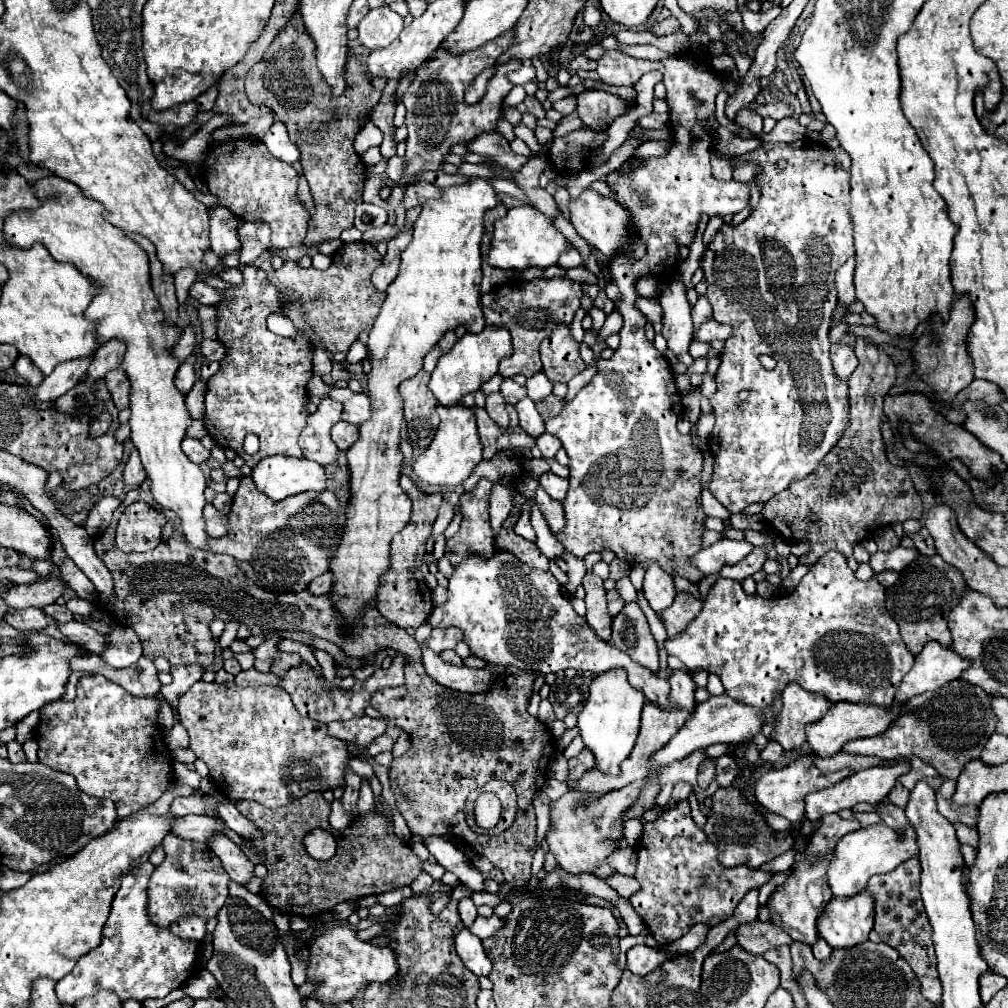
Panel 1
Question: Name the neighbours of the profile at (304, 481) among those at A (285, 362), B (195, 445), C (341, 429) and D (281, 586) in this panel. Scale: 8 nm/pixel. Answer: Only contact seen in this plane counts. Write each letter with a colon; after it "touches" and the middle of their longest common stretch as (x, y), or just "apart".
A: touches (277, 454)
B: apart
C: apart
D: touches (283, 498)

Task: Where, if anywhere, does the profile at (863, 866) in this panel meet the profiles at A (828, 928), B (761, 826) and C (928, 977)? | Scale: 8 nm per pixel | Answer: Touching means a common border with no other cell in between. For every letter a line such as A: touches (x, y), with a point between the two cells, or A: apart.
A: touches (849, 896)
B: apart
C: touches (890, 871)

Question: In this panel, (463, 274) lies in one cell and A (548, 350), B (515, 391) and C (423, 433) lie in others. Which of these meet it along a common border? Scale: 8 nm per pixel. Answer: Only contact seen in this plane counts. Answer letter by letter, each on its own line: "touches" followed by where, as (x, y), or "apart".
A: apart
B: apart
C: touches (401, 394)

